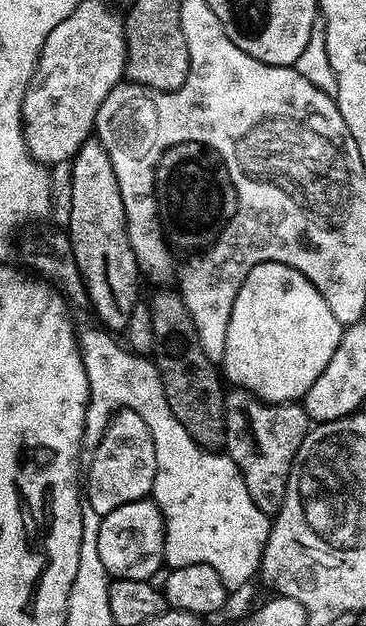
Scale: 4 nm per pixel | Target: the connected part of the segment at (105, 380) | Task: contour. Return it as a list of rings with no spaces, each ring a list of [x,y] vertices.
[[[103,327],[97,329],[78,330],[79,354],[83,356],[85,375],[89,379],[89,399],[85,411],[85,427],[83,439],[87,443],[98,443],[103,438],[107,424],[120,409],[132,409],[145,419],[145,427],[153,435],[153,443],[157,450],[157,471],[150,496],[163,513],[165,523],[165,555],[163,560],[168,570],[177,567],[189,567],[193,564],[208,564],[217,571],[224,581],[224,587],[235,591],[251,581],[251,576],[260,572],[263,548],[269,539],[272,518],[261,512],[257,503],[249,499],[249,487],[245,487],[245,479],[239,474],[239,466],[233,463],[226,452],[212,451],[197,444],[185,431],[185,427],[173,415],[169,407],[169,399],[165,399],[165,387],[161,383],[161,375],[157,371],[154,360],[146,356],[132,353],[126,344],[114,341],[112,334]]]

